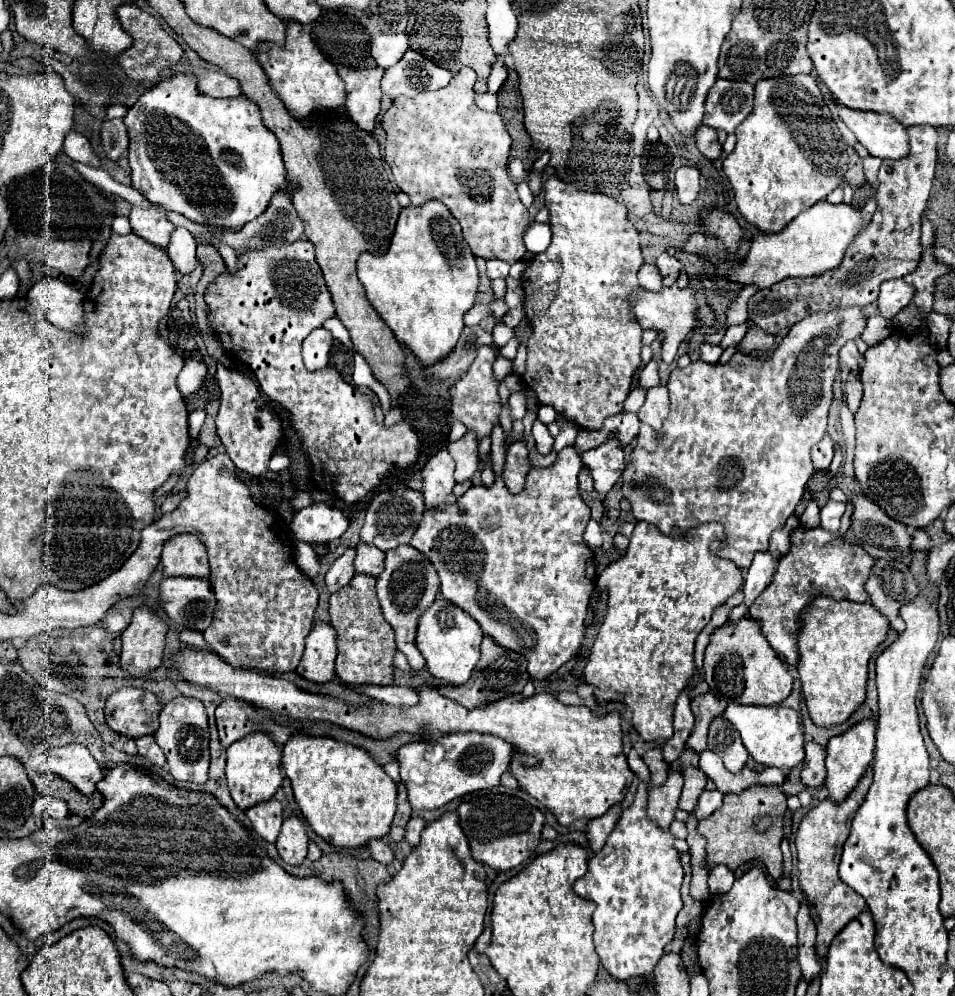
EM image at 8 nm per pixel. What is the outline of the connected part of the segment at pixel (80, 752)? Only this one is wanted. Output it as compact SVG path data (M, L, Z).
M68 744L48 750L44 754L44 762L38 766L38 772L58 774L86 796L96 790L96 784L106 774L104 768L96 764L96 758L82 744Z

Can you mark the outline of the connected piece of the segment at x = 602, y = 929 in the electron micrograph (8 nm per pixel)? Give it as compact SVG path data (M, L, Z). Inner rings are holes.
M634 748L628 754L628 766L642 780L636 798L632 806L622 812L602 852L594 854L588 862L588 872L574 884L578 896L596 902L596 952L602 966L616 980L652 974L658 958L664 954L664 946L674 938L674 922L682 910L680 886L684 878L674 836L664 830L660 832L646 816L646 782L650 772Z

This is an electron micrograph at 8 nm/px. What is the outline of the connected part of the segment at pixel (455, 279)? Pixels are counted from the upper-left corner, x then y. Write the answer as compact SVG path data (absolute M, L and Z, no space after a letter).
M428 200L422 206L402 208L388 250L382 256L362 252L358 260L358 278L366 288L370 304L376 308L386 326L396 334L396 340L408 346L424 364L434 364L456 346L464 328L462 316L474 306L478 292L478 268L474 254L462 238L460 224L452 218L452 212L448 212L448 208L438 200Z

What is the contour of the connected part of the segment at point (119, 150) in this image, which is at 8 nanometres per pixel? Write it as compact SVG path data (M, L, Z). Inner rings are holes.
M120 118L116 120L104 120L102 124L102 146L114 162L120 160L120 156L128 150L128 134L126 126Z

